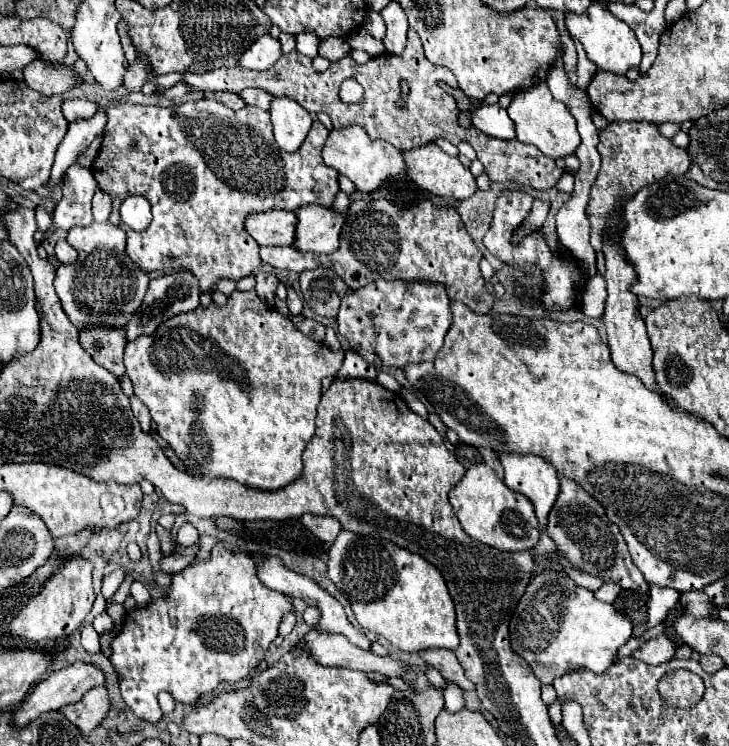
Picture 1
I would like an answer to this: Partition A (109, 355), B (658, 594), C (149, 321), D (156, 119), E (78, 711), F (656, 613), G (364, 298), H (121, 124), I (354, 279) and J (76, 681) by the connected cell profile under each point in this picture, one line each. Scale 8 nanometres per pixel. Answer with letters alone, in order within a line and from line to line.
A
B F
C
D H
E
G
I
J

